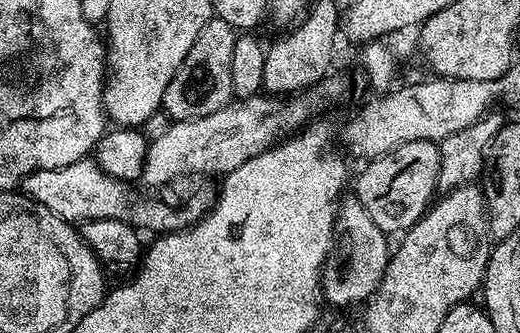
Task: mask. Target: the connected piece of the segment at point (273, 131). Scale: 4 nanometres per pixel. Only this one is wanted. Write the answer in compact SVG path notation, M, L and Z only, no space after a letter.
M260 94L244 100L235 98L208 116L174 121L165 134L154 137L148 143L142 183L147 183L151 188L159 188L178 176L219 178L237 170L237 166L249 158L296 135L312 119L311 104L303 99L307 98L283 99L271 94Z

